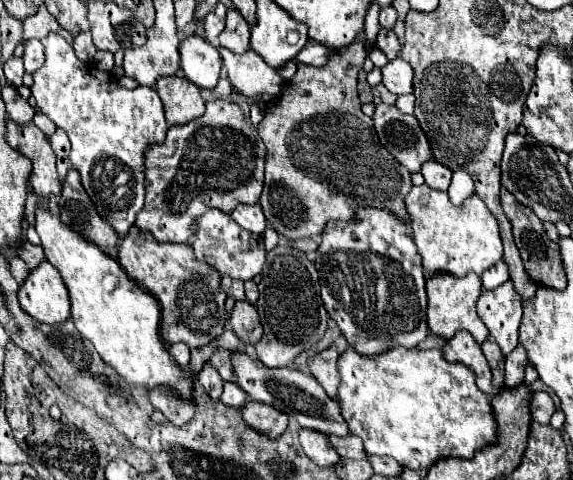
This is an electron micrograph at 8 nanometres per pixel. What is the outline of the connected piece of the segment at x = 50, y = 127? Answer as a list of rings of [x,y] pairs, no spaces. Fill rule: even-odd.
[[[36,112],[33,123],[35,123],[45,135],[52,135],[57,129],[55,124],[43,113]]]

